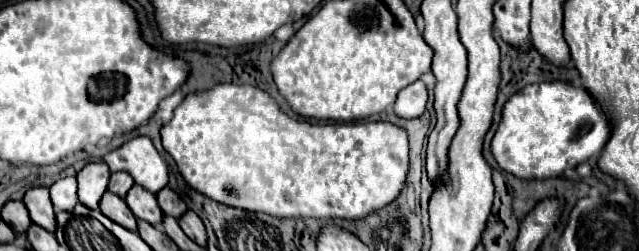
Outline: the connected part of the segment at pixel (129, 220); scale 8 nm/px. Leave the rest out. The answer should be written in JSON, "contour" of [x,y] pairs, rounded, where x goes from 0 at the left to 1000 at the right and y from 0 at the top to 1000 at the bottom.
{"contour":[[[164,765],[158,797],[158,845],[171,861],[177,884],[189,892],[192,908],[214,924],[214,869],[208,861],[208,845],[202,845],[202,821],[196,813],[196,797],[186,781],[177,781],[177,765]]]}

